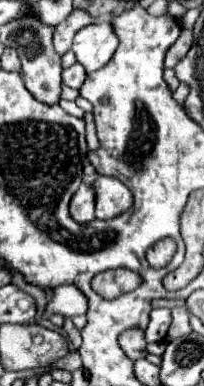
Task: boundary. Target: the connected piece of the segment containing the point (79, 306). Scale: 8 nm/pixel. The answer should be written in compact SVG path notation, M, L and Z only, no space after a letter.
M62 286L54 288L42 318L50 318L52 314L62 314L64 318L72 318L84 312L86 312L86 298L82 296L82 292L78 292L78 288Z

